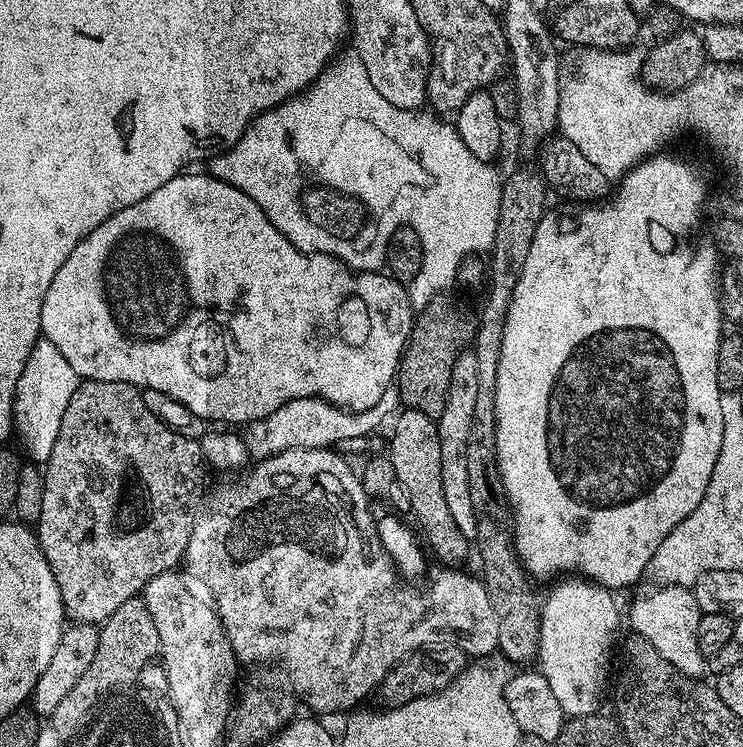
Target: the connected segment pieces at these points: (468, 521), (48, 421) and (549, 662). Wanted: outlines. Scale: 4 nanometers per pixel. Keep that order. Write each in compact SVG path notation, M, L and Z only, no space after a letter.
M465 350L461 352L459 358L454 362L454 370L450 374L450 390L446 394L446 410L442 410L442 414L436 420L436 429L438 430L438 442L442 442L442 494L446 494L446 507L449 508L454 522L458 525L458 530L462 530L462 534L469 538L475 537L476 523L474 522L474 505L470 502L470 478L466 474L466 438L470 438L470 422L474 422L474 406L478 402L478 358L475 351Z
M47 338L37 340L16 383L14 401L14 432L17 437L20 435L30 455L46 458L50 450L54 450L54 442L62 426L62 414L66 414L66 406L77 387L76 371L60 353L58 346L54 346Z
M564 578L556 583L551 585L553 588L549 590L548 597L545 595L542 600L538 671L544 675L546 682L550 682L550 690L553 691L554 698L558 698L558 706L562 706L565 717L592 716L601 711L604 691L607 693L610 688L608 671L612 672L614 668L614 649L621 635L622 608L620 612L612 597L615 595L609 589L601 584L593 584L587 578Z

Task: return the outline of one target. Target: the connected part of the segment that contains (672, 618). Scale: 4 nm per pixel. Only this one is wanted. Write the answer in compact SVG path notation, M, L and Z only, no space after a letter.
M666 584L653 587L653 592L640 596L632 604L632 609L627 609L626 620L632 623L631 631L637 636L646 638L682 674L693 677L703 677L706 657L698 644L699 620L701 610L696 601L695 591L683 588L677 584Z

